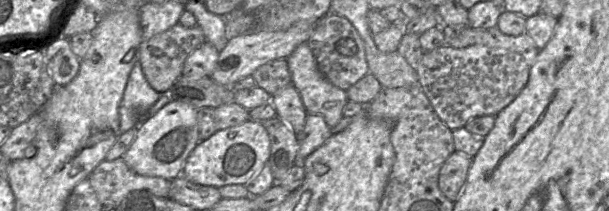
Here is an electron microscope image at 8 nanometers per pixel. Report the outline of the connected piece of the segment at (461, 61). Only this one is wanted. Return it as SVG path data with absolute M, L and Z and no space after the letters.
M498 28L486 30L484 39L475 45L456 49L449 45L423 53L416 67L419 83L439 118L451 129L462 128L478 116L496 116L508 106L526 85L532 65L539 53L533 39L524 33L519 36L503 34Z

